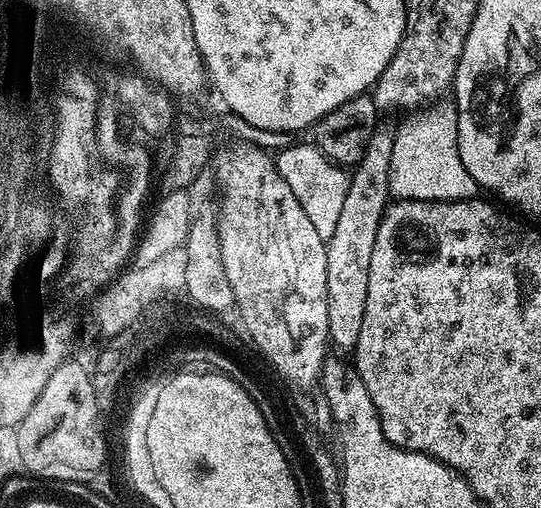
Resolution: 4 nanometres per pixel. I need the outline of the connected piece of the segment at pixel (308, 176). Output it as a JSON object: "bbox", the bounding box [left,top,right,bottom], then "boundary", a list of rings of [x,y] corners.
{"bbox":[274,144,349,240],"boundary":[[[315,144],[288,146],[280,155],[278,153],[275,155],[274,161],[286,184],[290,184],[290,192],[298,196],[302,212],[310,216],[310,224],[314,224],[318,236],[322,236],[325,240],[334,236],[338,216],[342,213],[342,206],[346,204],[349,175],[337,163],[331,162]]]}

